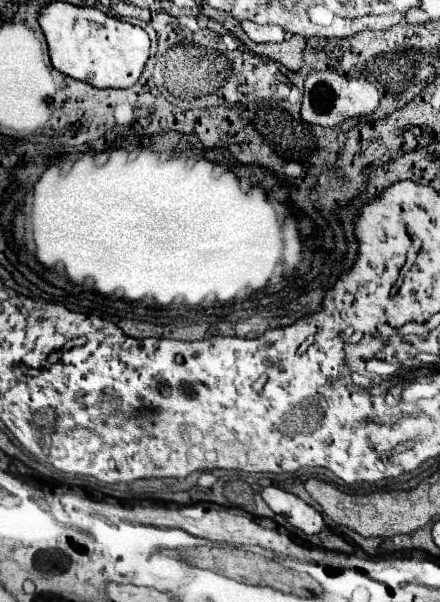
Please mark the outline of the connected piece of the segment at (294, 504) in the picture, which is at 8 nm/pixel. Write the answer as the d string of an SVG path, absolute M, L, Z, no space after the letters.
M270 485L262 491L262 499L268 503L268 507L274 513L284 515L292 527L296 527L308 535L320 533L324 527L322 515L314 507L310 507L308 503L304 503L300 497L296 497L292 493L286 493L286 491Z

